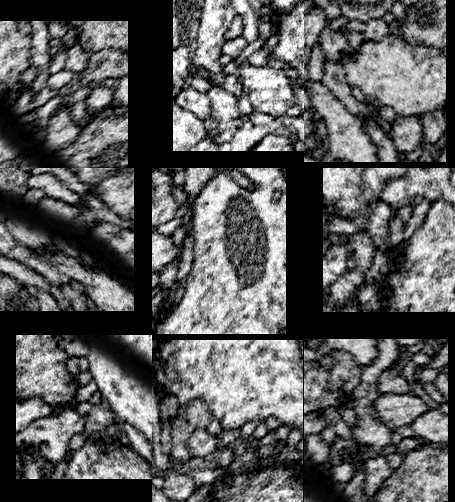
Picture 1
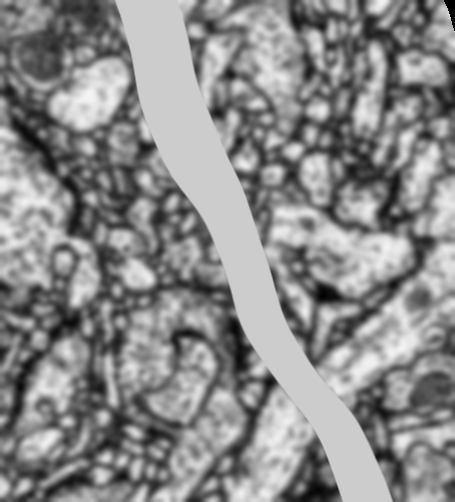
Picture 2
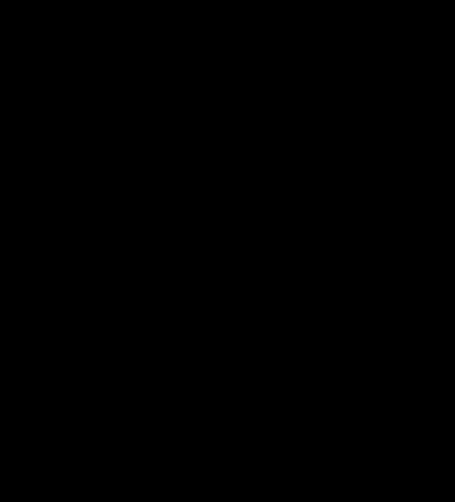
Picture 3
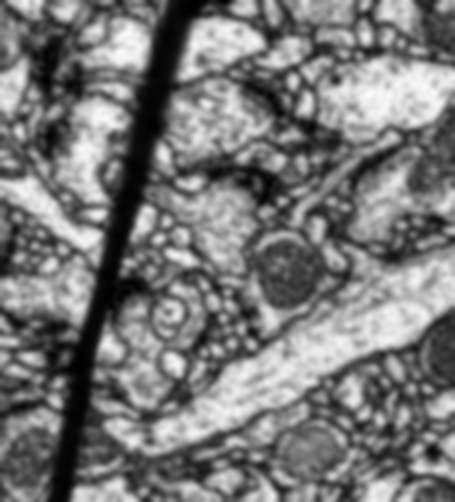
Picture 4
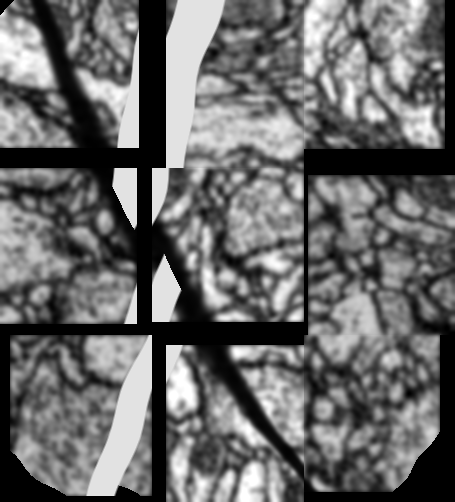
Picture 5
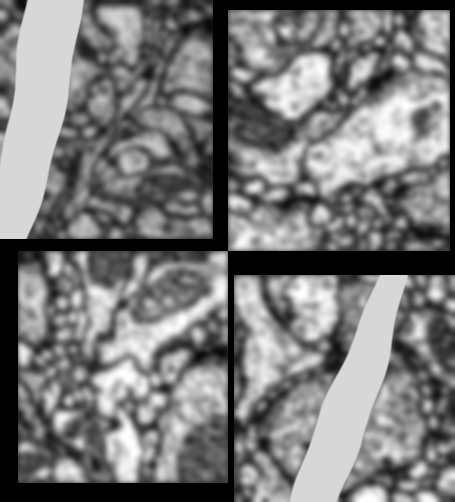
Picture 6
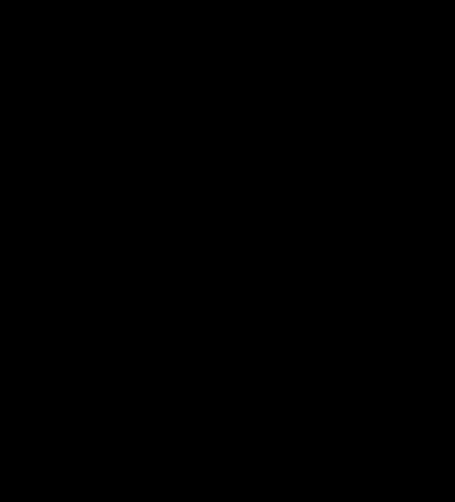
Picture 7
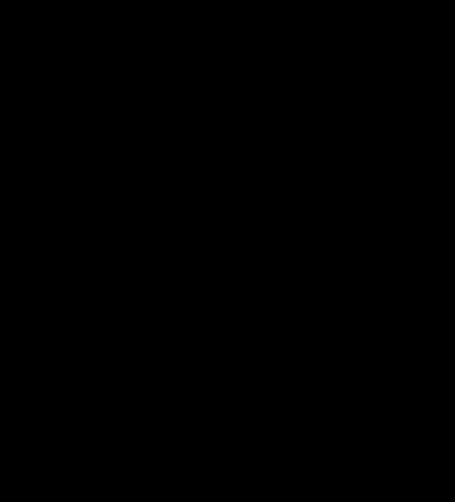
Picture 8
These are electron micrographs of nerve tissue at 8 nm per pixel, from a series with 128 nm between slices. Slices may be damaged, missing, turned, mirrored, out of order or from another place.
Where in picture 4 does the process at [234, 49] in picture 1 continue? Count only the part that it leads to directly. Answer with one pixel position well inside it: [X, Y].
[263, 434]

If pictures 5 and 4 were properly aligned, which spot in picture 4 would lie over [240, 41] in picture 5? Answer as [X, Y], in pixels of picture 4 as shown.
[356, 449]

